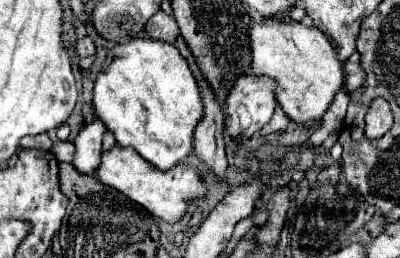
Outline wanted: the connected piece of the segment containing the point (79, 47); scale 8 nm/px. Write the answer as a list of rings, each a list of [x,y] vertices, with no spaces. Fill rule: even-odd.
[[[84,36],[84,38],[74,42],[74,52],[78,56],[94,56],[96,54],[96,46],[94,46],[94,42],[88,36]]]

